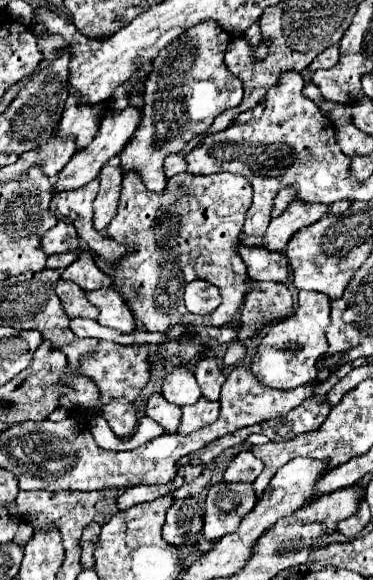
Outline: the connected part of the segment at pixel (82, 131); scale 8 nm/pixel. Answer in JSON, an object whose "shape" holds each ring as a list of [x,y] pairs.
{"shape":[[[72,93],[66,99],[66,107],[54,137],[72,137],[76,141],[76,149],[80,151],[88,147],[90,141],[94,139],[98,131],[96,119],[98,109],[94,109],[94,105],[80,105],[76,93]]]}

